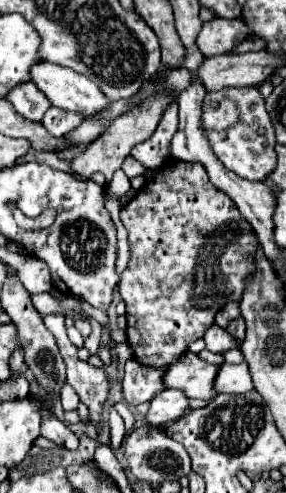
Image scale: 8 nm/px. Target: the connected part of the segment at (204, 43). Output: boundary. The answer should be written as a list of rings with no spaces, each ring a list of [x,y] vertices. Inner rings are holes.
[[[214,17],[206,21],[196,37],[196,45],[204,57],[214,57],[228,53],[240,41],[250,35],[250,29],[240,19],[220,19]]]

